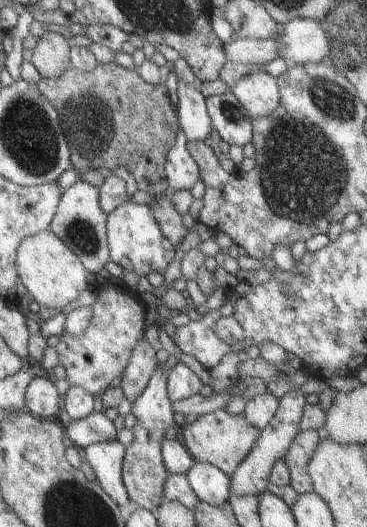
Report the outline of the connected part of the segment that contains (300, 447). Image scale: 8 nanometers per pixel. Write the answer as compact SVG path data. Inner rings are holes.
M315 429L301 430L291 439L283 455L284 465L289 475L289 486L297 494L312 492L311 481L307 474L307 463L320 443Z

